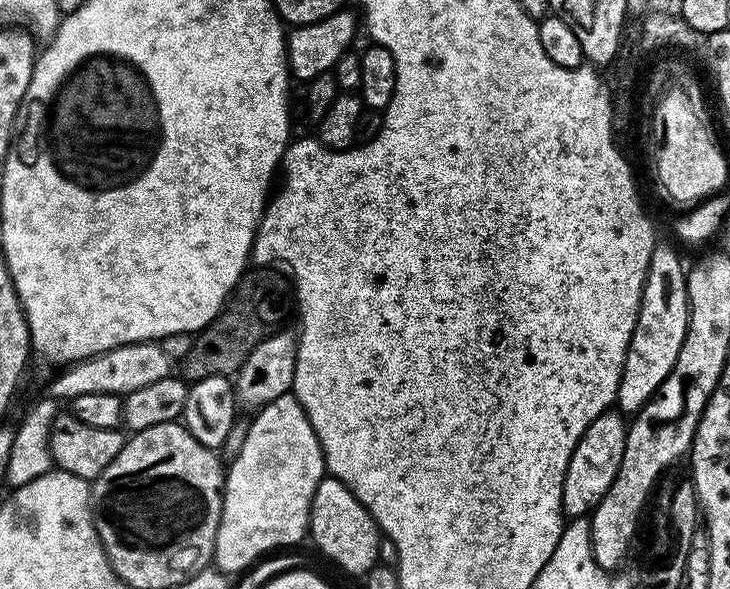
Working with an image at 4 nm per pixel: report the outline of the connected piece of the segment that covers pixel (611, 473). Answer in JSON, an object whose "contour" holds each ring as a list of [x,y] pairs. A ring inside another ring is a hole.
{"contour":[[[609,410],[603,412],[582,434],[578,446],[574,446],[574,454],[570,454],[570,462],[566,466],[564,479],[564,515],[568,518],[587,517],[596,507],[598,502],[614,486],[614,478],[622,466],[622,454],[626,450],[628,437],[628,424],[619,411]]]}

